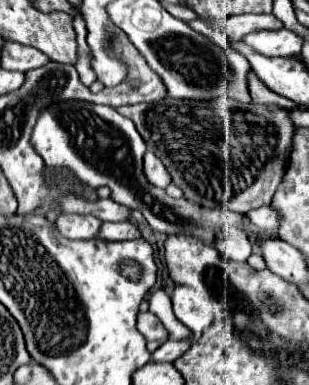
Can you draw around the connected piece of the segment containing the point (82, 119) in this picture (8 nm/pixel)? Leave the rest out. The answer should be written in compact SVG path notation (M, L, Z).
M65 101L51 105L41 113L31 135L31 143L47 167L69 167L93 189L107 185L111 189L111 199L129 209L139 209L153 231L161 231L165 235L197 237L203 243L213 245L223 229L239 227L239 221L243 221L243 215L229 209L205 209L187 201L185 197L173 199L163 189L149 185L143 175L145 141L137 133L133 121L113 107L85 101Z

